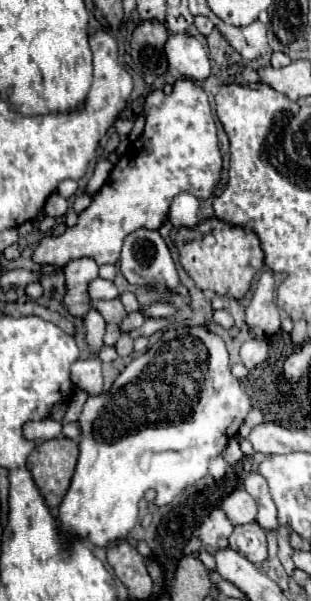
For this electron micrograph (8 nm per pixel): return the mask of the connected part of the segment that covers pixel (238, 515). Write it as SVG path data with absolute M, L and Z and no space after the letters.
M235 489L221 505L221 509L227 513L233 525L251 523L257 517L257 505L253 497L245 489Z

